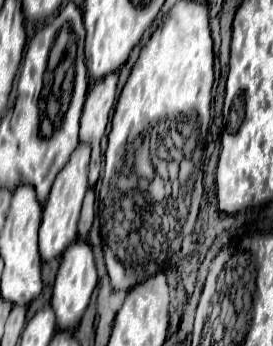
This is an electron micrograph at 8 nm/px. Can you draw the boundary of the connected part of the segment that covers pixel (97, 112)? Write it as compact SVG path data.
M117 73L107 75L101 83L95 83L87 93L87 101L81 115L81 143L91 147L89 163L89 187L95 187L101 173L101 141L109 123L109 113L117 99Z

